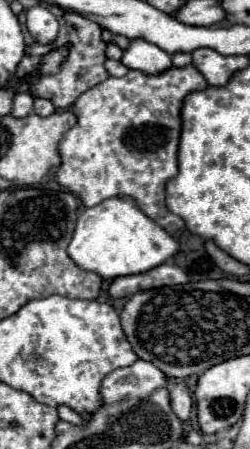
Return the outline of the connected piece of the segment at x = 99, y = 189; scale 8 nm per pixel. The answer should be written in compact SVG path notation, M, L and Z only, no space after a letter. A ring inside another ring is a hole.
M192 65L188 67L172 67L166 73L160 75L144 75L140 71L128 71L124 77L108 77L106 81L98 83L96 87L84 91L76 103L72 113L76 115L76 125L66 131L60 139L58 153L62 157L62 163L56 173L56 181L70 189L74 195L80 197L84 207L94 207L100 201L108 197L132 197L154 223L160 227L166 227L170 235L174 235L178 229L184 227L184 221L170 213L164 205L164 191L166 183L178 173L178 143L180 143L180 107L182 99L192 91L206 89L208 83L202 77L198 69Z

